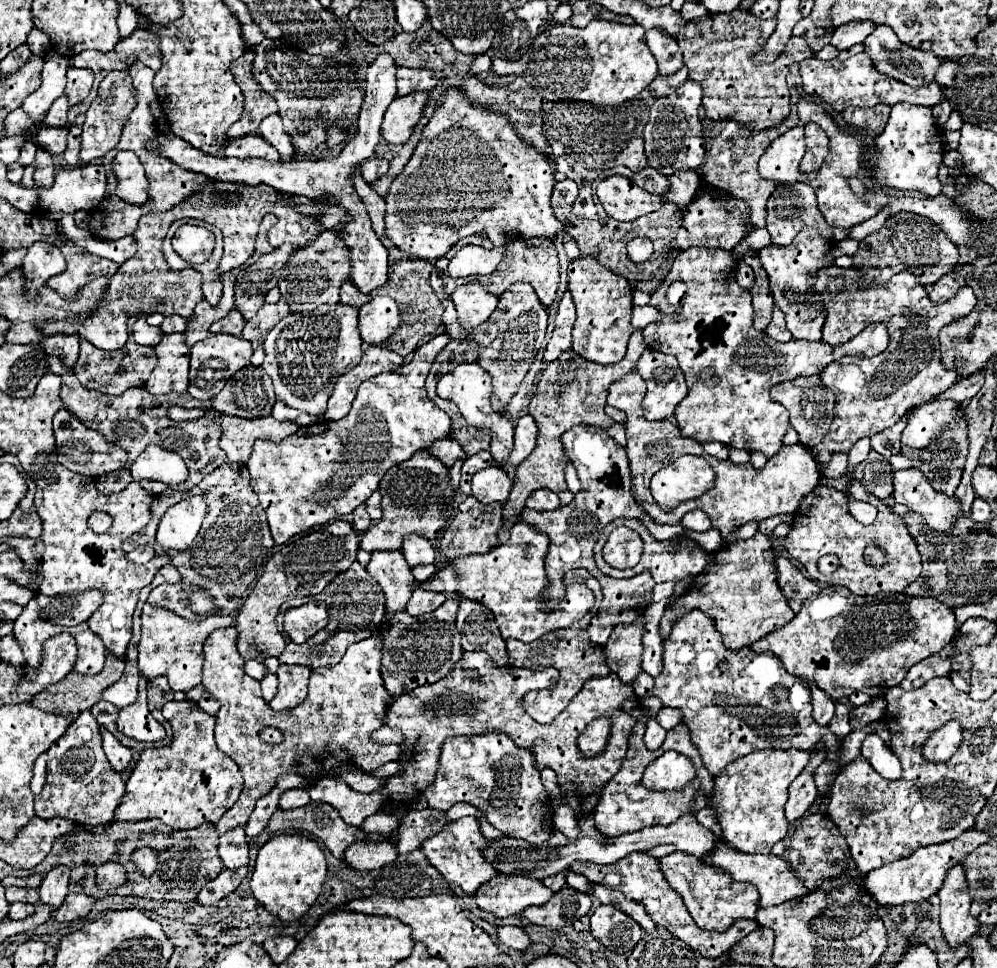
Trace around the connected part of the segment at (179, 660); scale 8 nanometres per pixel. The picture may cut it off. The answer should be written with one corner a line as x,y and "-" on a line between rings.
145,603
141,613
141,645
139,645
139,669
147,679
157,675
165,675
173,691
187,693
195,685
201,683
201,667
203,667
203,643
205,639
221,627
233,625
233,617
227,615
211,615
201,621
189,621
173,611
163,607

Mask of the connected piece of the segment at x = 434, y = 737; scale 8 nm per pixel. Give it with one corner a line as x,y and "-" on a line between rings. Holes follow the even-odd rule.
473,651
465,655
459,665
453,669
453,675
439,679
433,685
421,685
409,693
395,697
393,705
389,705
389,713
385,713
385,725
391,729
399,729
403,733
401,741
401,757
399,765
403,767
399,775
385,779
385,783
373,793
359,793
351,789
347,783
324,777
307,789
312,801
333,805
339,815
345,819
347,825
357,825
365,817
383,811
385,805
393,809
411,809
417,803
417,797
423,793
425,787
433,783
437,773
441,745
447,737
473,737
485,733
507,733
515,745
521,749
533,751
533,759
537,769
553,769
562,789
567,791
567,803
575,809
577,819
587,817
593,813
603,785
617,773
625,753
627,753
627,739
637,723
637,719
623,711
625,701
633,701
639,705
639,699
631,687
631,683
623,683
615,673
607,677
593,677
585,681
581,691
573,697
565,711
561,711
551,725
541,725
527,715
521,705
521,699
531,689
545,689
553,687
559,681
559,671
547,667
543,671
531,669
517,669
517,667
497,667
487,653
-
475,669
479,677
471,677
469,671
-
597,717
607,717
613,721
613,735
607,747
595,759
583,759
581,751
577,749
577,737
585,727
595,721

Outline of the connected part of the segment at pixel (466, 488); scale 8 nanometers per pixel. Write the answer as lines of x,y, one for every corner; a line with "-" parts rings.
487,449
485,451
479,451
479,453
471,455
471,457
467,457
467,461
463,463
463,471
461,471
461,489
463,489
463,493
471,495
471,477
477,471
481,471
481,469
493,465
493,463
495,463
493,461
493,455

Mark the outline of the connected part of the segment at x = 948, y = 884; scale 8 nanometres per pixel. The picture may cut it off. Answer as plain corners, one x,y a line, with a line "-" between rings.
961,865
949,869
943,887
939,889
941,899
941,931
949,947
969,943
981,929
981,923
969,915
971,897
967,895
967,881

